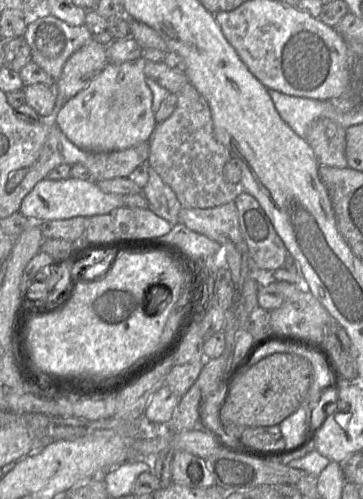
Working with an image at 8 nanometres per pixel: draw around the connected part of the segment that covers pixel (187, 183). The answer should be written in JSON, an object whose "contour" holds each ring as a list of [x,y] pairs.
{"contour":[[[187,83],[177,93],[173,113],[155,126],[150,137],[148,167],[154,169],[175,193],[182,208],[213,208],[233,202],[240,188],[226,181],[223,169],[231,153],[214,136],[207,100]]]}

